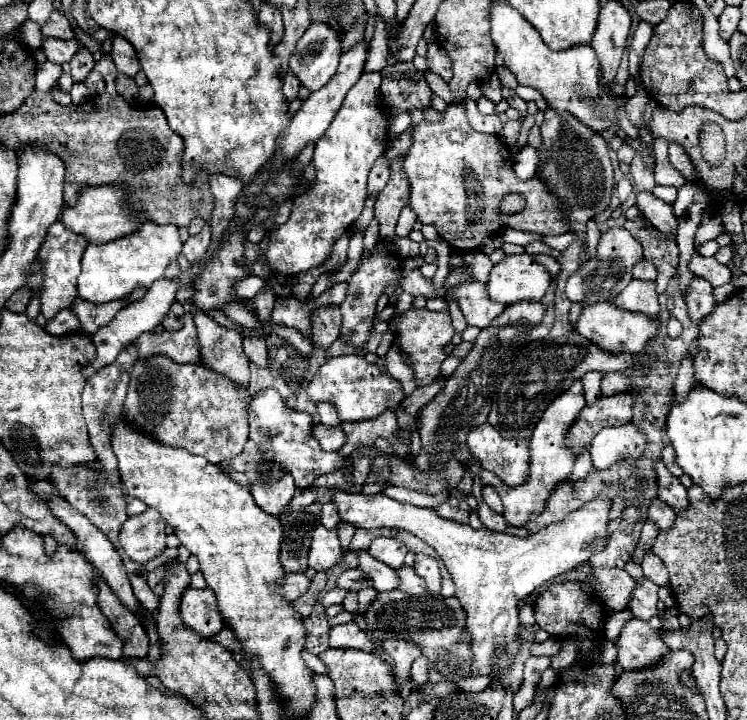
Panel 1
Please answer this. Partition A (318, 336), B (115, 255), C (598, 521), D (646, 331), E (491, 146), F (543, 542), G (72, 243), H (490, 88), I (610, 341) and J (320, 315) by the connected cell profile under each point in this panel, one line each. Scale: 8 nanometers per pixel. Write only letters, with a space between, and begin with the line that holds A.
A J
B
C F
D I
E
G
H

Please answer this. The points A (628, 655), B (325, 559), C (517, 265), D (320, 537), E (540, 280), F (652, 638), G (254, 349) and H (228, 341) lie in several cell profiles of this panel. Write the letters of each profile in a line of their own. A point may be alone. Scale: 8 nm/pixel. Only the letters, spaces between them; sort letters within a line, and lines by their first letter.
A F
B D
C E
G
H

